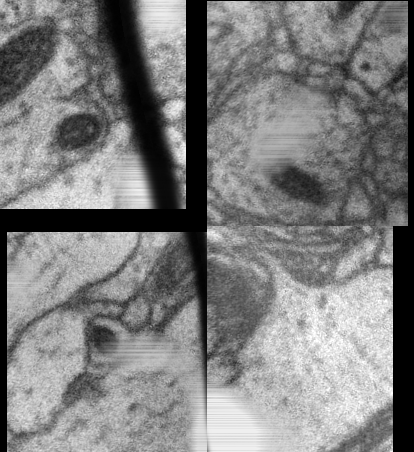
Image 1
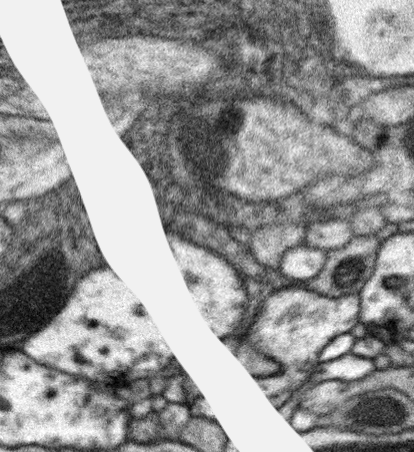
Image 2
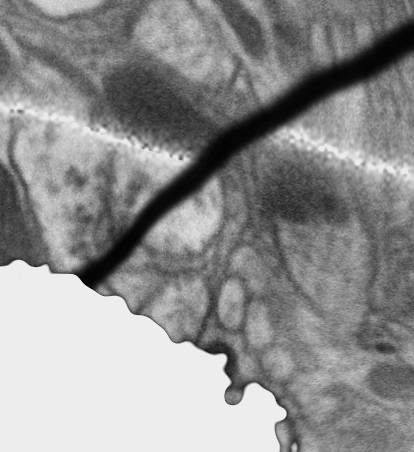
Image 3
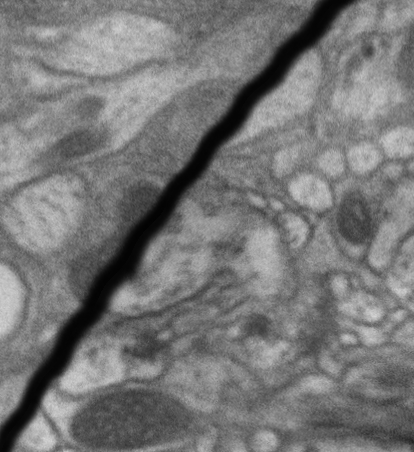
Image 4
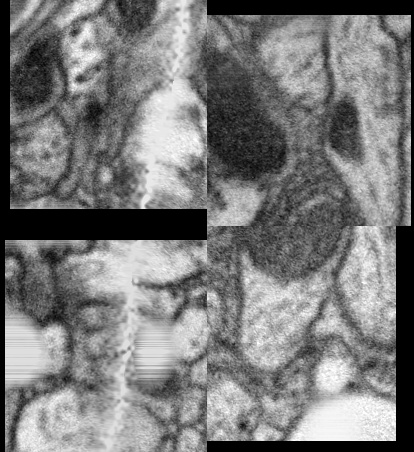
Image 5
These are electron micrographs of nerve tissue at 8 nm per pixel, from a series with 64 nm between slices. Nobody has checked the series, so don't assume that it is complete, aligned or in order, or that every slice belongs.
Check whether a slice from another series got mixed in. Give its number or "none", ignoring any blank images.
1

